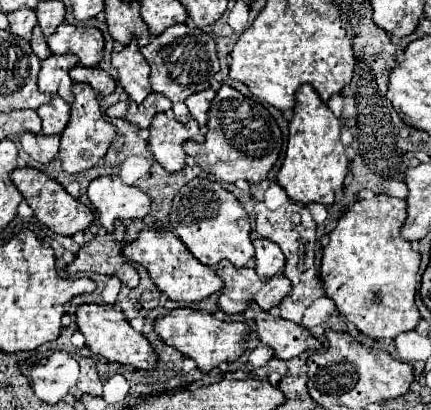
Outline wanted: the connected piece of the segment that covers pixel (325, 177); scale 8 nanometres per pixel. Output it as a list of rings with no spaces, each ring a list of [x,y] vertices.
[[[300,85],[296,91],[296,107],[294,119],[290,123],[286,159],[282,163],[282,169],[278,171],[278,183],[296,203],[332,205],[334,193],[336,189],[342,189],[346,175],[348,159],[340,141],[340,121],[334,117],[334,113],[310,85]]]

